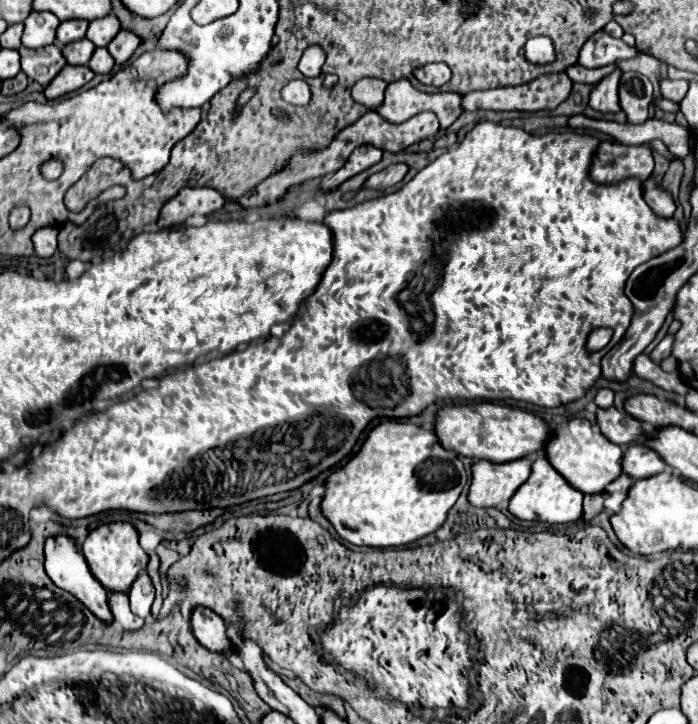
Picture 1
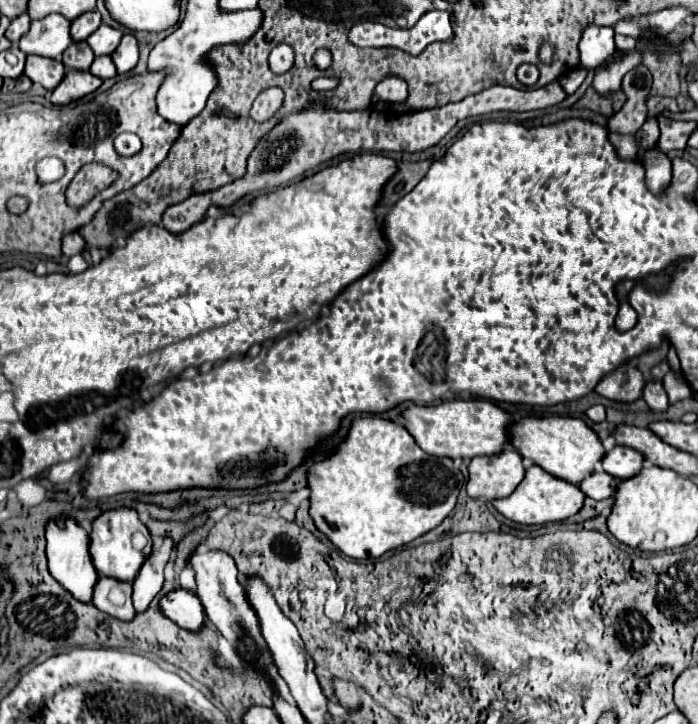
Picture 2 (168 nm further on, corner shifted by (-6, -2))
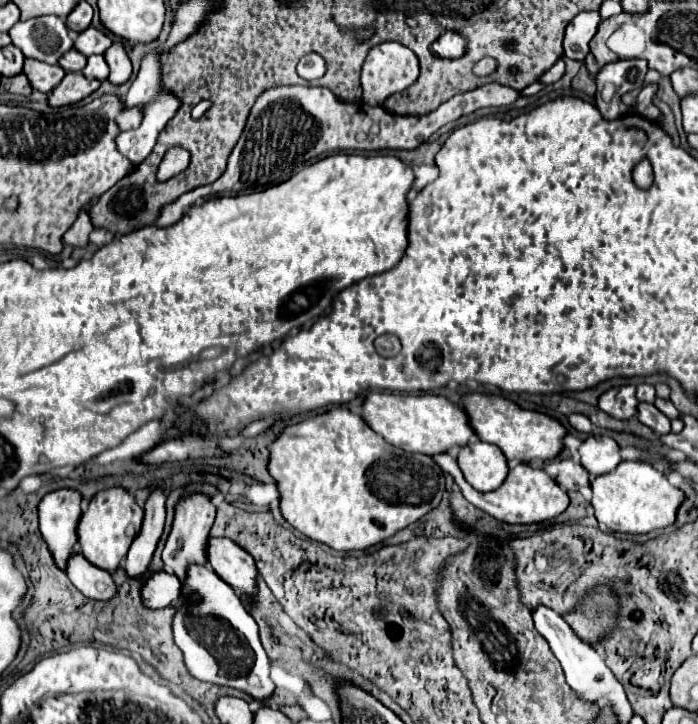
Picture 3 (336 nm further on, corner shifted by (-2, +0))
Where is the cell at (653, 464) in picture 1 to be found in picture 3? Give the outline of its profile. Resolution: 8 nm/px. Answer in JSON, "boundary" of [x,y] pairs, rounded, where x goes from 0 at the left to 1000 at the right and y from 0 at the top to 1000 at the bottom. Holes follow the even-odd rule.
{"boundary":[[[842,602],[828,619],[831,641],[845,657],[877,652],[891,638],[885,622],[888,616],[874,602]]]}

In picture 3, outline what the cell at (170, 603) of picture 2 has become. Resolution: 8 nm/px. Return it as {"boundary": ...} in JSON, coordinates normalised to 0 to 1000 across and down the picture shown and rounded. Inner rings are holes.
{"boundary":[[[223,790],[203,807],[203,831],[209,840],[238,840],[258,826],[258,801],[241,790]]]}

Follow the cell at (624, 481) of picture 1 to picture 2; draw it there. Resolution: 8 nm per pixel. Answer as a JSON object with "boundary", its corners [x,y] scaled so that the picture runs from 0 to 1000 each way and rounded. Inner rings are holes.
{"boundary":[[[857,646],[848,657],[842,657],[842,660],[831,669],[831,677],[834,677],[840,685],[851,688],[851,691],[868,691],[868,688],[877,688],[877,685],[880,685],[883,671],[885,671],[885,663]]]}

